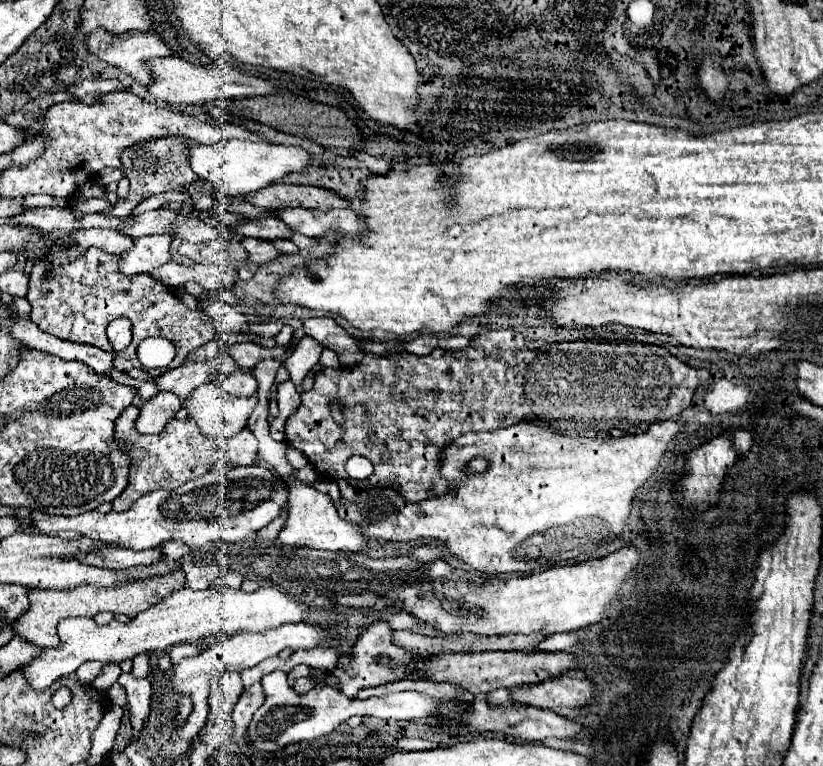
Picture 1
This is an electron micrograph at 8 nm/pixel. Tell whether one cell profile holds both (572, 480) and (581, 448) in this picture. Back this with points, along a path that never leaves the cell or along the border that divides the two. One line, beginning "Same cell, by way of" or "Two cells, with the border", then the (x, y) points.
Same cell, by way of (581, 464)

